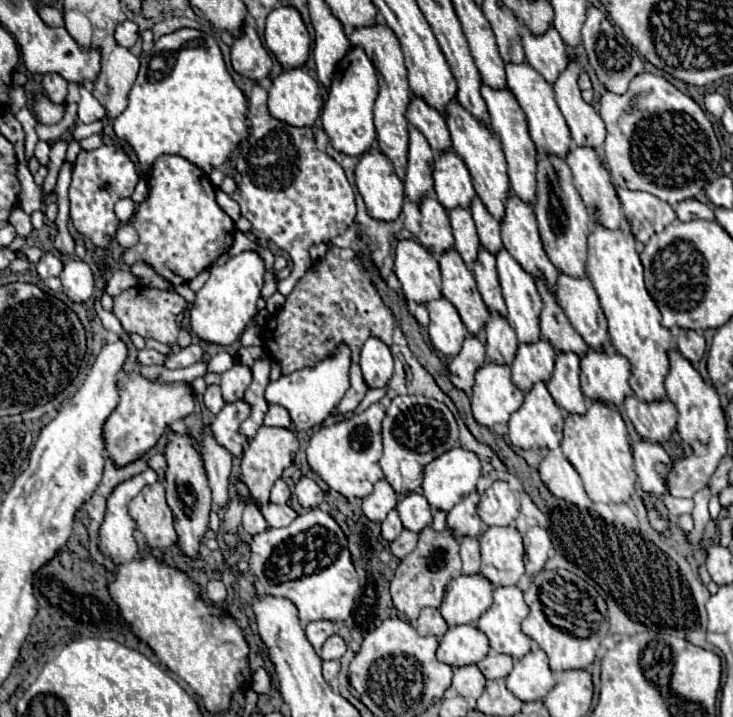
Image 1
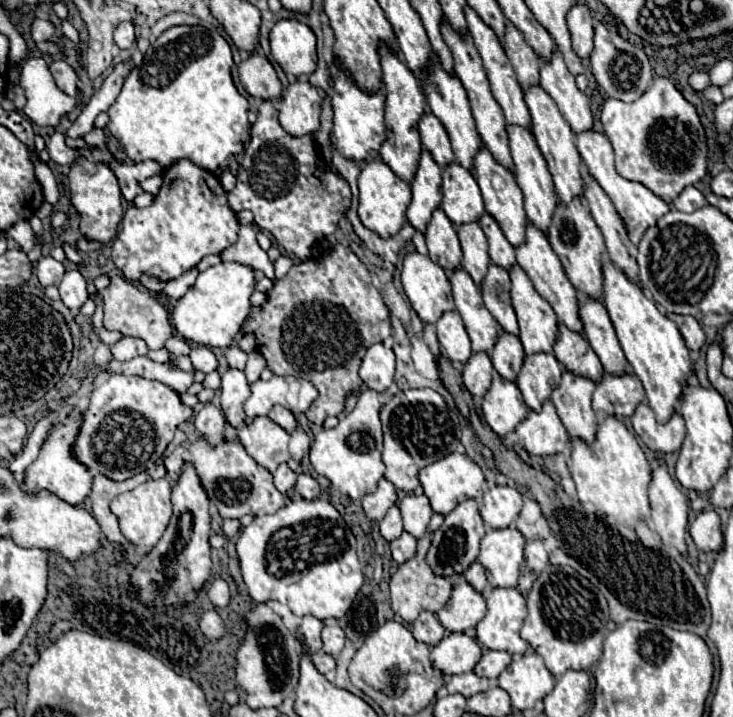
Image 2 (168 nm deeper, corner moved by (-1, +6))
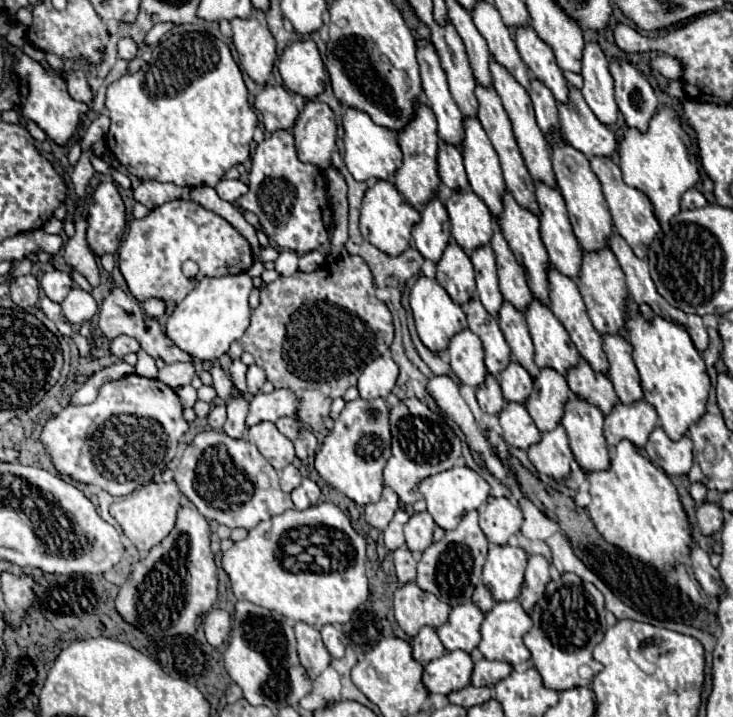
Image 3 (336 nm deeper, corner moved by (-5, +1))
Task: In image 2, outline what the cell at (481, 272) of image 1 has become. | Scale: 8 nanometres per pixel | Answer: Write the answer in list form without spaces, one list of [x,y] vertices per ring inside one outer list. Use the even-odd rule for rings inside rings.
[[[491,264],[487,270],[487,276],[481,282],[483,290],[483,302],[487,310],[495,316],[495,320],[501,324],[505,332],[517,334],[517,318],[511,306],[509,290],[511,290],[511,280],[505,268]]]

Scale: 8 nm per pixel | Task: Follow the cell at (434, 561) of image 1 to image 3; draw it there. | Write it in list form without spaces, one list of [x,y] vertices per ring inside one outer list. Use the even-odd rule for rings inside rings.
[[[417,583],[401,585],[395,591],[395,621],[407,637],[415,637],[421,627],[441,627],[451,607],[441,603],[435,595],[429,595],[417,587]]]

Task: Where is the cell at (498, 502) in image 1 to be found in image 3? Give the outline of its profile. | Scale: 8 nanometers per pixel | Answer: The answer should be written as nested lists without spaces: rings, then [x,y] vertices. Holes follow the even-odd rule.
[[[489,497],[479,509],[479,525],[489,543],[505,545],[511,535],[517,535],[523,523],[523,513],[509,499]]]

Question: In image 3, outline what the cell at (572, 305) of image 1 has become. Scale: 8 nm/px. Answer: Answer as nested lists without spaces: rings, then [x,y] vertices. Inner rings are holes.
[[[605,335],[603,337],[603,349],[607,353],[611,371],[609,379],[615,387],[615,393],[621,403],[633,405],[643,399],[643,389],[641,389],[641,379],[637,373],[637,367],[633,363],[633,347],[627,339],[621,335]]]

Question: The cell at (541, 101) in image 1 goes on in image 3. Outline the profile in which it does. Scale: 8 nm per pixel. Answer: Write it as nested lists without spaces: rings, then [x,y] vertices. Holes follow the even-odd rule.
[[[549,143],[549,145],[553,151],[551,159],[553,159],[553,171],[557,177],[557,185],[567,203],[569,219],[571,219],[573,231],[575,231],[581,247],[585,251],[601,251],[601,249],[609,247],[609,239],[613,235],[613,219],[607,209],[607,201],[603,197],[601,183],[599,183],[597,175],[591,171],[587,157],[581,155],[581,151],[573,149],[571,145],[565,145],[565,147],[553,147],[553,143]]]

